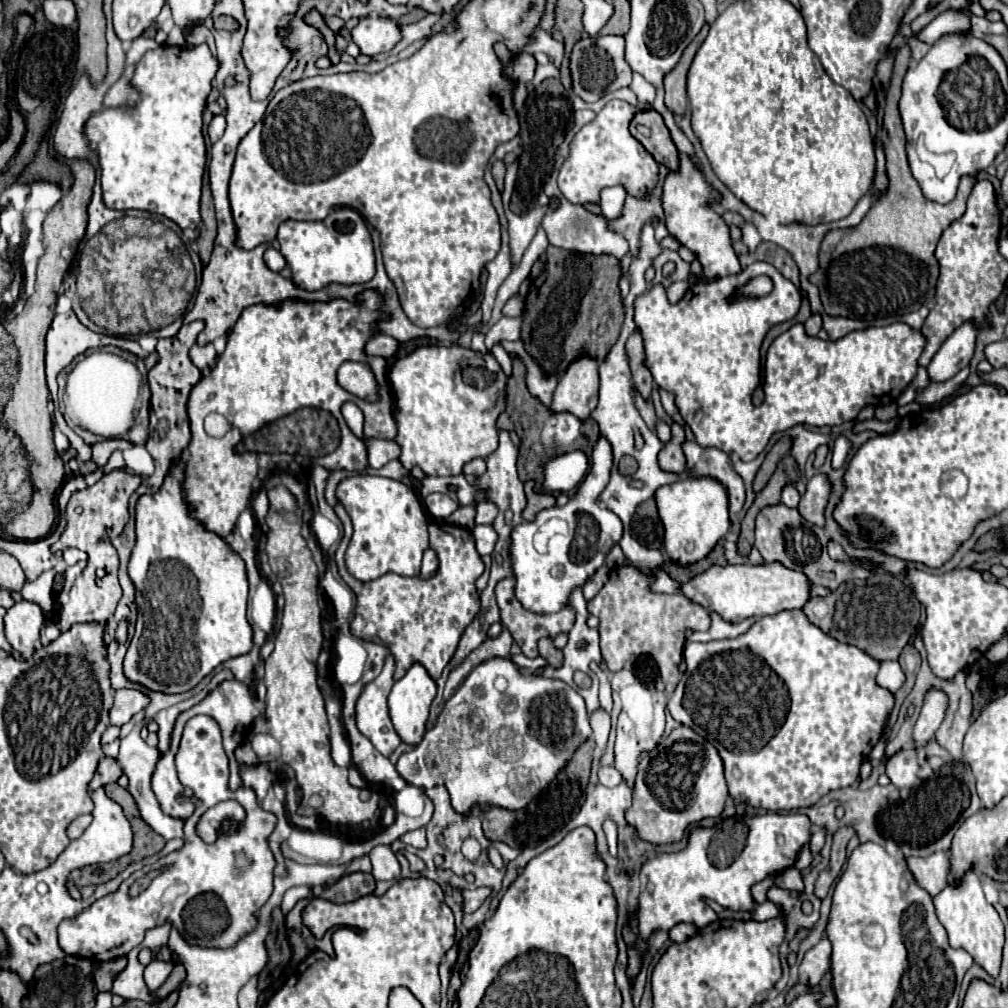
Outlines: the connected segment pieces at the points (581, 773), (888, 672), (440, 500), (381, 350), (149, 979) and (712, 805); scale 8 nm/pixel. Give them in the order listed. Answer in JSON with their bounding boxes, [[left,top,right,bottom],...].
[[483,737,595,849],[877,661,905,693],[423,493,459,519],[365,333,399,359],[144,960,173,991],[625,725,727,845]]

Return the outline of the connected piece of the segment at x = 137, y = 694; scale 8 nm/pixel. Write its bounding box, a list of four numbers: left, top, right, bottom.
[109,689,149,725]

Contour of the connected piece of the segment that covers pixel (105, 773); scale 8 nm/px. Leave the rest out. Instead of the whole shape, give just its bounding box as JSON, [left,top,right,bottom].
[89,757,121,791]

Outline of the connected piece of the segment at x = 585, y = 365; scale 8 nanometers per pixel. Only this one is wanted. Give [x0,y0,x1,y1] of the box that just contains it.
[551,359,599,419]

